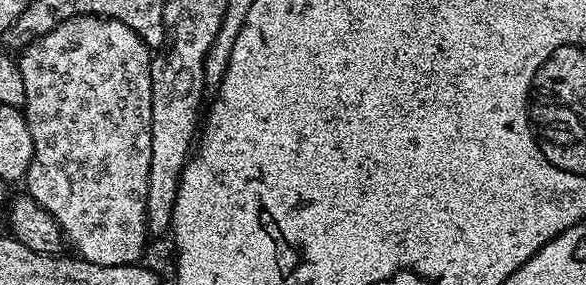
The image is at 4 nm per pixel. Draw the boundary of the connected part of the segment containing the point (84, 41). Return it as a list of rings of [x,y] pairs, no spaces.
[[[74,17],[61,23],[53,31],[36,37],[22,46],[18,54],[17,64],[21,71],[21,79],[25,79],[25,99],[21,109],[27,114],[29,123],[29,135],[33,135],[33,159],[29,163],[29,171],[25,178],[26,192],[31,198],[61,227],[66,244],[72,245],[74,252],[84,261],[94,265],[113,267],[114,265],[134,265],[142,262],[143,252],[147,249],[149,234],[147,232],[147,220],[145,219],[145,201],[149,191],[149,159],[151,158],[151,63],[153,60],[152,50],[137,35],[135,29],[125,27],[112,17]]]

